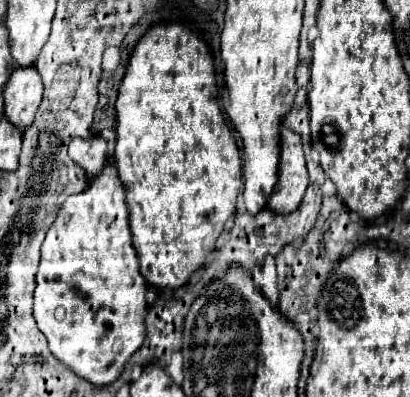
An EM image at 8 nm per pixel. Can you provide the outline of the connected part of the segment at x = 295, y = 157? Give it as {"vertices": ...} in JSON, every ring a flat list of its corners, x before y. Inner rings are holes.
{"vertices":[[282,128,278,182,268,198,268,208,276,214,294,212,302,202,306,186,308,186,308,172,300,136,288,128]]}

